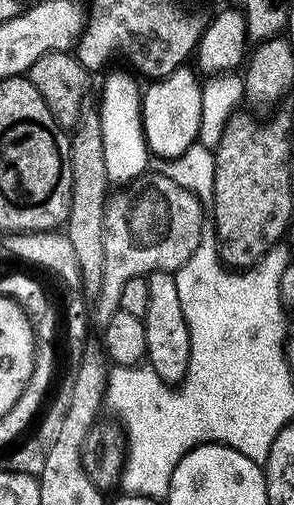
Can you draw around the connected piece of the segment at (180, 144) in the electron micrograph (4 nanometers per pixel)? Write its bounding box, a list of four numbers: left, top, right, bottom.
[141,66,202,160]

